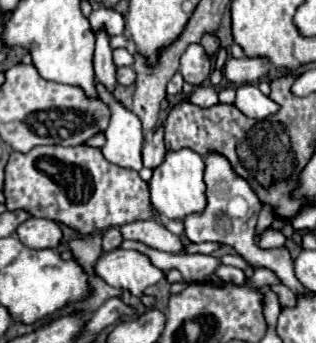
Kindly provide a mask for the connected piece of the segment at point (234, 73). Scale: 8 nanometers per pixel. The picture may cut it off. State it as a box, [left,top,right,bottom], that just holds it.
[223,58,271,86]

